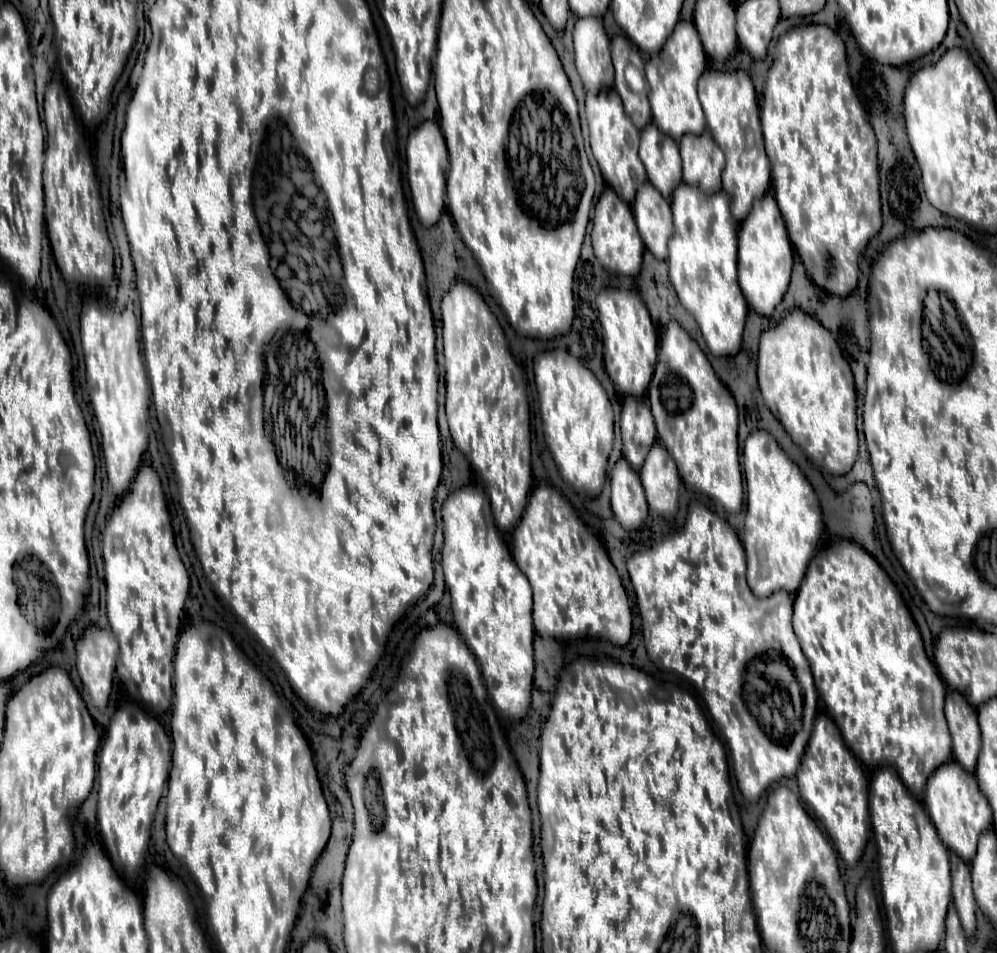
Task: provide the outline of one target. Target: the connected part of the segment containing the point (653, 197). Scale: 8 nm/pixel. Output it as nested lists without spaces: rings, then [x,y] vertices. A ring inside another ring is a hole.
[[[644,181],[642,185],[638,185],[632,211],[644,245],[654,253],[654,257],[666,259],[668,241],[672,237],[670,203],[650,181]]]

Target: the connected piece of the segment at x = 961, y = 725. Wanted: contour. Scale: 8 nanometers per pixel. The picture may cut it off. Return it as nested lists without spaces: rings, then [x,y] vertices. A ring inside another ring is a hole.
[[[952,689],[946,697],[946,721],[952,735],[954,759],[968,771],[974,773],[976,757],[980,751],[980,727],[976,721],[976,707],[968,699]]]

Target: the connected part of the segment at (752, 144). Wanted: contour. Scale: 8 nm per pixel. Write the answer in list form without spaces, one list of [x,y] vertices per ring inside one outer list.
[[[744,69],[734,71],[706,71],[698,81],[700,103],[706,113],[706,125],[726,155],[726,167],[722,171],[722,187],[732,197],[732,215],[736,221],[748,217],[752,203],[760,199],[770,187],[770,161],[764,149],[764,137],[760,129],[760,107],[756,89],[750,75]]]

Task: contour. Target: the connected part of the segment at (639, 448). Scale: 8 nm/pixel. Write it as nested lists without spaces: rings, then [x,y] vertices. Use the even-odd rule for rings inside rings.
[[[626,397],[622,403],[622,443],[624,443],[624,457],[632,465],[632,469],[640,471],[644,457],[648,453],[648,445],[656,439],[656,425],[648,403],[642,397]]]

